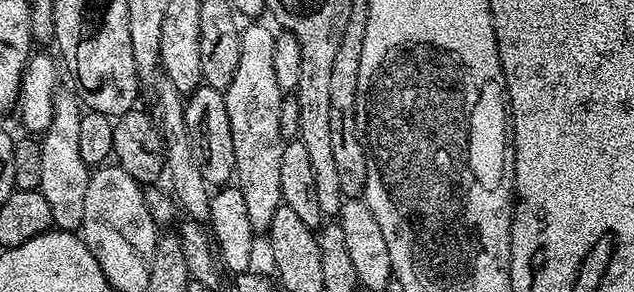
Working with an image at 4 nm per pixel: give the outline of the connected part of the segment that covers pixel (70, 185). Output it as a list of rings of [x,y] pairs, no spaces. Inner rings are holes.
[[[59,92],[54,99],[54,118],[45,133],[41,134],[41,174],[38,189],[52,207],[53,228],[58,231],[81,230],[84,219],[84,195],[88,191],[91,166],[80,155],[80,121],[84,109],[73,92]]]

